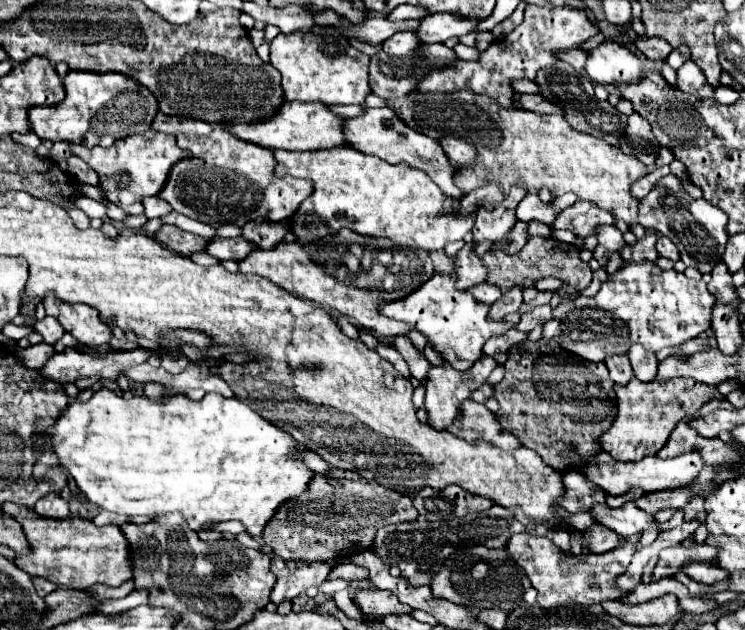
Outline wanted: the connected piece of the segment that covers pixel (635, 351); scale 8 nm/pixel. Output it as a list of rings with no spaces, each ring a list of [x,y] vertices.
[[[634,345],[630,351],[628,351],[628,357],[630,357],[630,363],[632,363],[632,369],[634,369],[634,375],[648,383],[648,381],[654,381],[656,377],[656,371],[658,371],[658,357],[650,351],[646,351],[642,345]]]

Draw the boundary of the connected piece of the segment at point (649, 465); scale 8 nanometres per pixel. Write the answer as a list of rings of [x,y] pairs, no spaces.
[[[690,451],[684,453],[680,457],[674,459],[660,459],[660,457],[646,457],[634,463],[618,463],[616,459],[612,459],[608,453],[598,453],[594,457],[594,461],[586,467],[582,467],[586,477],[590,481],[594,481],[594,485],[602,487],[606,493],[610,495],[622,495],[626,493],[630,487],[642,487],[644,491],[662,491],[662,489],[680,489],[680,487],[692,487],[694,479],[698,477],[700,469],[702,469],[702,457],[698,451]]]

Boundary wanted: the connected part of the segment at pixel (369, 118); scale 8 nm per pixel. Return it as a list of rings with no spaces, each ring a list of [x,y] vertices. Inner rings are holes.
[[[368,109],[366,113],[346,119],[344,123],[344,141],[346,145],[350,145],[352,149],[366,153],[366,155],[374,155],[380,157],[388,163],[400,163],[406,161],[410,163],[410,167],[418,167],[424,169],[430,179],[434,179],[434,183],[438,183],[438,187],[442,187],[442,191],[450,197],[462,197],[464,193],[454,185],[452,177],[454,177],[454,167],[450,165],[448,157],[444,155],[440,143],[434,143],[434,139],[426,139],[426,135],[418,135],[416,131],[410,131],[410,127],[406,127],[402,121],[396,119],[396,115],[386,109]]]

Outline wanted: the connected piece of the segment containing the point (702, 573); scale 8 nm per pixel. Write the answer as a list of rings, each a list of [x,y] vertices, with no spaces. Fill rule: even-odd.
[[[688,563],[686,567],[684,567],[684,573],[688,575],[688,577],[692,577],[694,581],[698,581],[698,583],[704,583],[704,585],[712,585],[712,583],[716,583],[716,581],[724,581],[724,579],[728,579],[728,571],[726,569],[722,569],[722,567],[706,567],[706,565],[702,565],[702,563]]]

